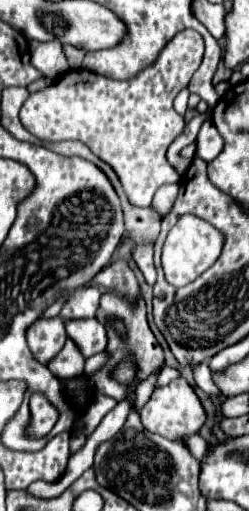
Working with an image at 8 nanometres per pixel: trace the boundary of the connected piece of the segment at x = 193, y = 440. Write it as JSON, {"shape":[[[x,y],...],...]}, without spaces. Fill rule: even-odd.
{"shape":[[[191,434],[189,438],[185,436],[183,440],[185,440],[185,444],[187,444],[187,446],[193,450],[193,454],[195,454],[195,458],[197,458],[197,460],[201,460],[201,458],[205,456],[205,452],[207,452],[209,444],[207,444],[207,442],[205,442],[205,440],[203,440],[199,434]]]}

